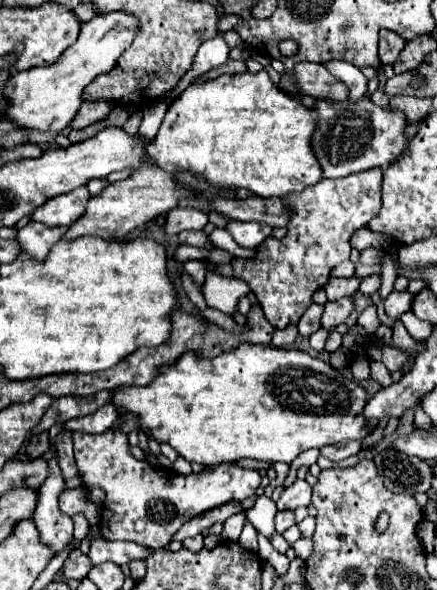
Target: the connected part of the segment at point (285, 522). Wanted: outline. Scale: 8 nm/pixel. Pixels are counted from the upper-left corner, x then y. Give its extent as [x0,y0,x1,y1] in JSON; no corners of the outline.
[275,511,295,533]

